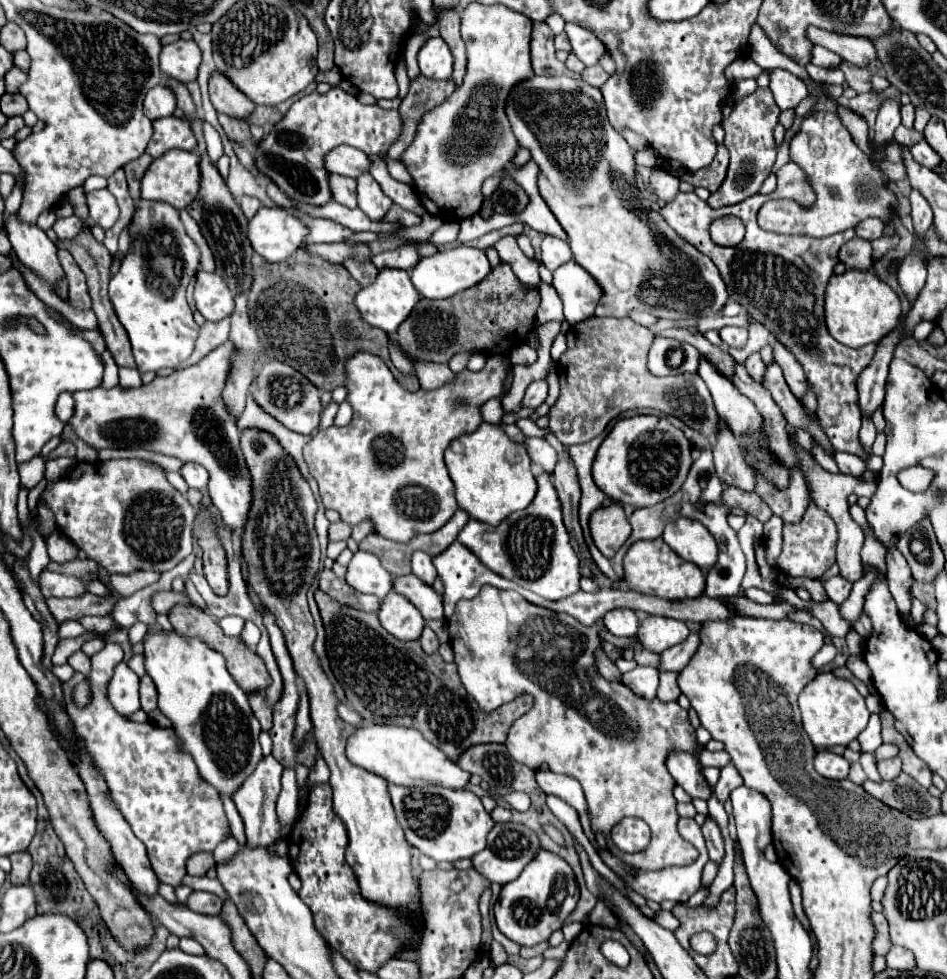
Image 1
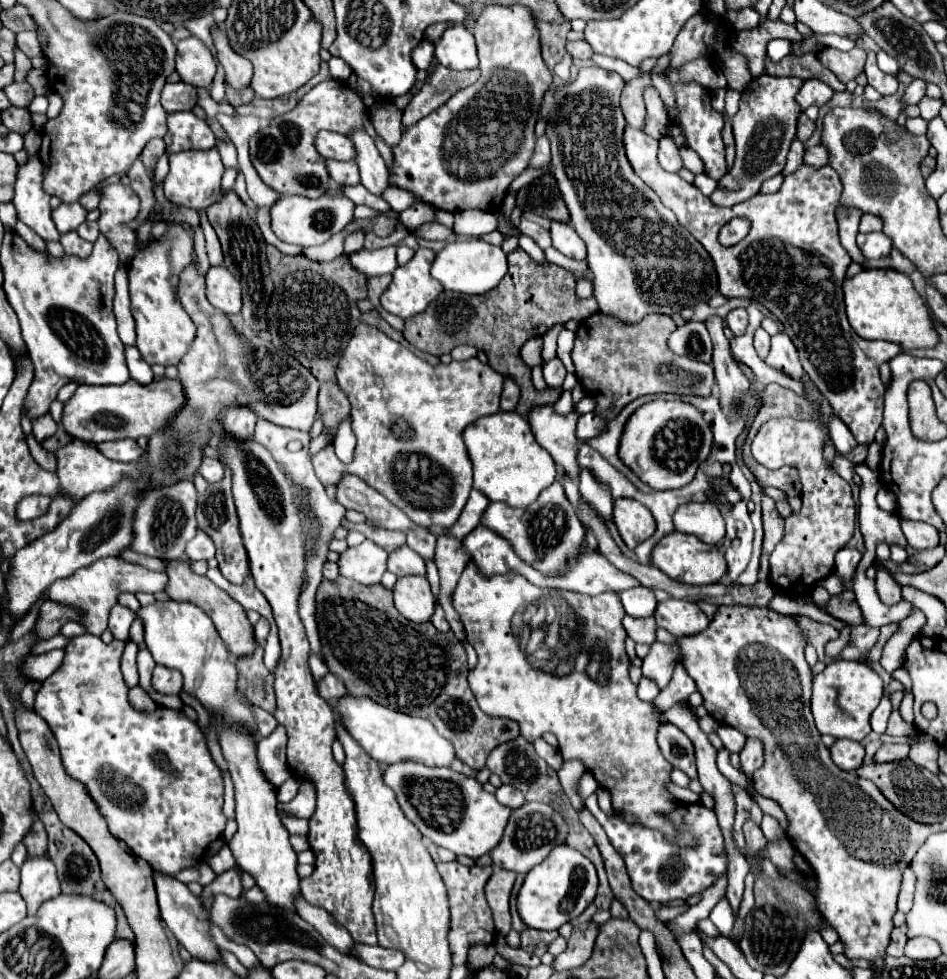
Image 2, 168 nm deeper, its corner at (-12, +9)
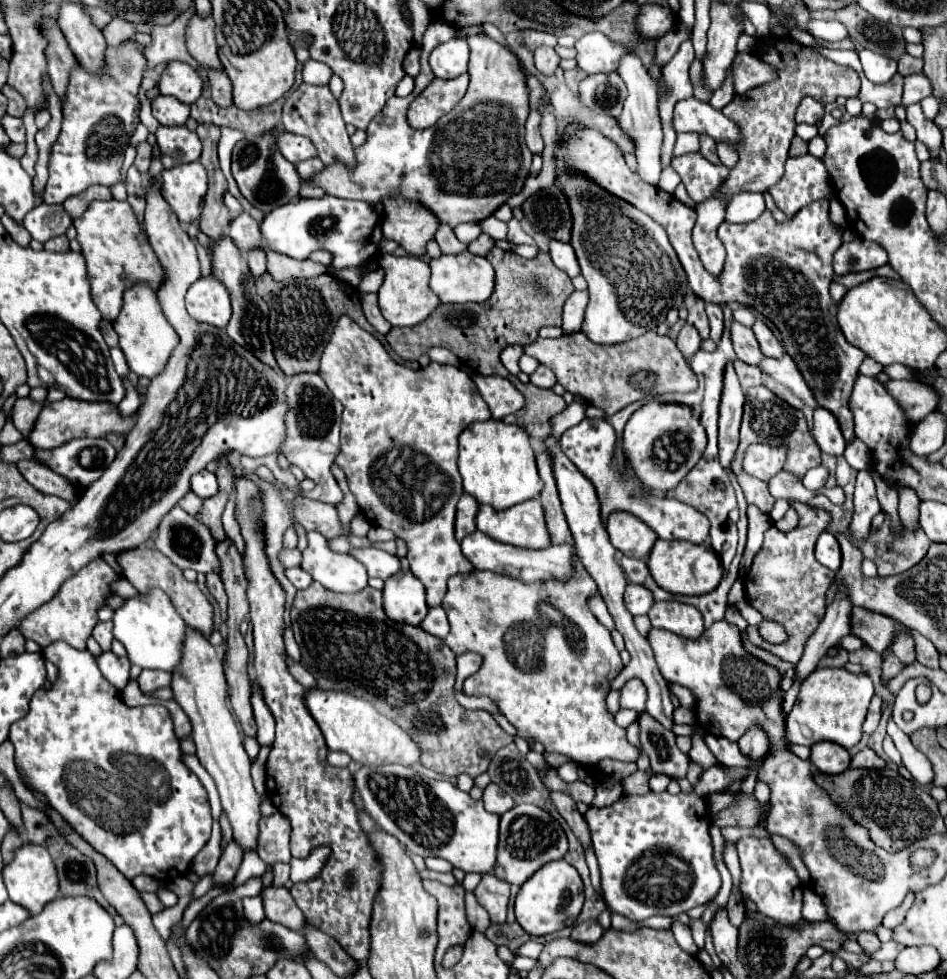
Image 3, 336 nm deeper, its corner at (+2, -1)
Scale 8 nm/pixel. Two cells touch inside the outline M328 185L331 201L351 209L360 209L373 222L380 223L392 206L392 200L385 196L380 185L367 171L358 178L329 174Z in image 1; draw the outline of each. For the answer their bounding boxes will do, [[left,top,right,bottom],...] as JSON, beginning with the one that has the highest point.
[[355,171,392,223],[328,174,357,209]]

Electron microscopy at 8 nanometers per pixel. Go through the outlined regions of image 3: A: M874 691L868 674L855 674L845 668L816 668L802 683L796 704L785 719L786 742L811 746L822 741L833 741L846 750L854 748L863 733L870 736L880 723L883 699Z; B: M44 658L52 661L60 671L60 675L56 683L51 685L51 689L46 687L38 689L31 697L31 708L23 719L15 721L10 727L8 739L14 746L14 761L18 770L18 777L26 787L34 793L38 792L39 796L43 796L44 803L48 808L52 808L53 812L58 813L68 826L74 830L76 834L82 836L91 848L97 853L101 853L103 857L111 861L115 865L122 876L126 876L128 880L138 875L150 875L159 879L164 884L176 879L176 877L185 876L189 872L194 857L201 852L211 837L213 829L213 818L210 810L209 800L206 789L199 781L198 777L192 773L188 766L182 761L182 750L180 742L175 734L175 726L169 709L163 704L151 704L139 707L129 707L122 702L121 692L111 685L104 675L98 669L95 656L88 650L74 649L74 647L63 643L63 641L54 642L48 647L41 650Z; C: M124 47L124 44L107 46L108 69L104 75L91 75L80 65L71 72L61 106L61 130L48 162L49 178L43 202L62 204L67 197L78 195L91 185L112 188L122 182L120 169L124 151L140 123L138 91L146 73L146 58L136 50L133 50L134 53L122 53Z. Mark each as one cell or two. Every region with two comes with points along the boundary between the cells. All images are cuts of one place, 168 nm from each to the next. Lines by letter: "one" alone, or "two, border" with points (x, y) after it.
A: two, border (874, 694), (871, 697), (862, 724), (863, 732)
B: one
C: one

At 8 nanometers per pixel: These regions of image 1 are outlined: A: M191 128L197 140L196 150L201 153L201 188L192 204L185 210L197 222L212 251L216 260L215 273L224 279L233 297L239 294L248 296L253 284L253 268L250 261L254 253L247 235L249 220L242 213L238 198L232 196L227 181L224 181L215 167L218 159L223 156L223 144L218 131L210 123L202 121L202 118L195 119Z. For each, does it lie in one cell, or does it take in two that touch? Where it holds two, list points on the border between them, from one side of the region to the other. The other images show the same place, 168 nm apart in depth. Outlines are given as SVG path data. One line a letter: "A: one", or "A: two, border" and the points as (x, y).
A: two, border (202, 121), (202, 135), (204, 137), (206, 155), (214, 166)

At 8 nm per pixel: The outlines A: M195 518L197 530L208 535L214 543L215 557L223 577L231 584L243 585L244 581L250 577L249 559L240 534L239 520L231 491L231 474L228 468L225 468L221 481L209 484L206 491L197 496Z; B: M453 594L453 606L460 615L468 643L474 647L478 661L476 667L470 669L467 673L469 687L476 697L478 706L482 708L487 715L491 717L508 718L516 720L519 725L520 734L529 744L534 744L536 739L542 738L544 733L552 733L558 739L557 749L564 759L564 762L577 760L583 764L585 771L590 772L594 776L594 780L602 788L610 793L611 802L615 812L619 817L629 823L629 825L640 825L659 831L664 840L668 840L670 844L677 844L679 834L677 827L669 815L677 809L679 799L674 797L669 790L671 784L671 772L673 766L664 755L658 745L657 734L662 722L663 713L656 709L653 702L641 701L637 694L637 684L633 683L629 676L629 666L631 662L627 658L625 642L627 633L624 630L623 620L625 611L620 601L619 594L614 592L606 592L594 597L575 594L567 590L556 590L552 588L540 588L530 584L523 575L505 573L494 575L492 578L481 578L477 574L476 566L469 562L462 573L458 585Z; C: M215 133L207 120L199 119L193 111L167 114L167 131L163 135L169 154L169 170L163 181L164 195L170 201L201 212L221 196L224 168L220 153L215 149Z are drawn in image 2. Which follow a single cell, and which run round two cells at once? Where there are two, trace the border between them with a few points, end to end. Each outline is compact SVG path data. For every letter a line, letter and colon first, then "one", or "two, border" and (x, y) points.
A: one
B: one
C: two, border (214, 148), (186, 149), (169, 154)

